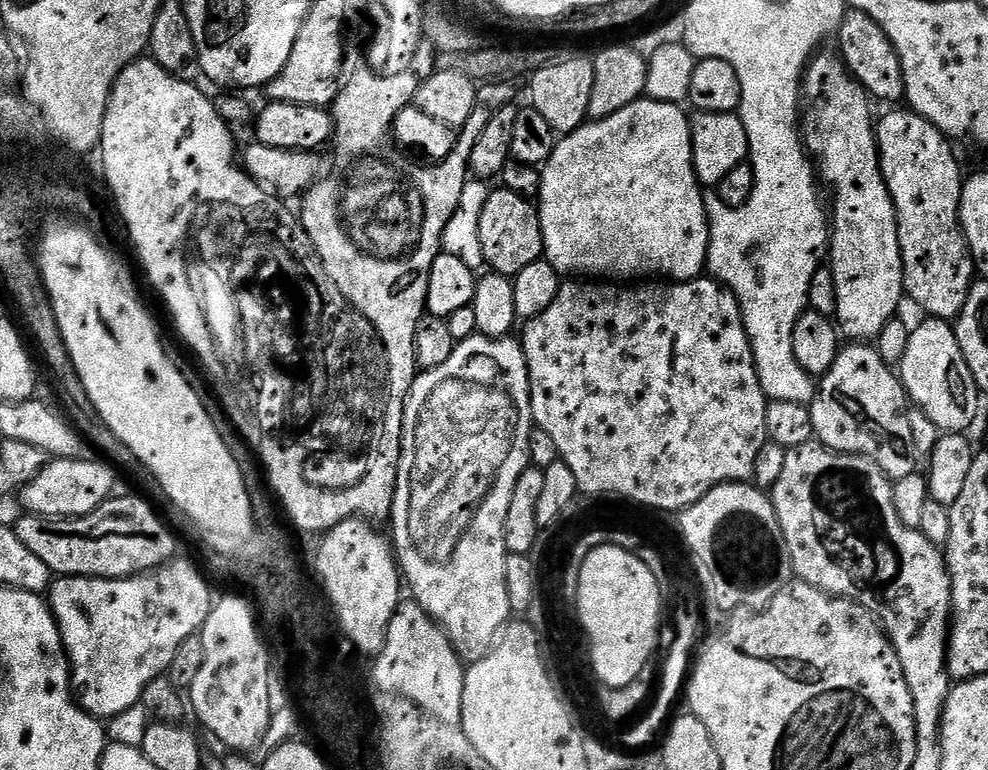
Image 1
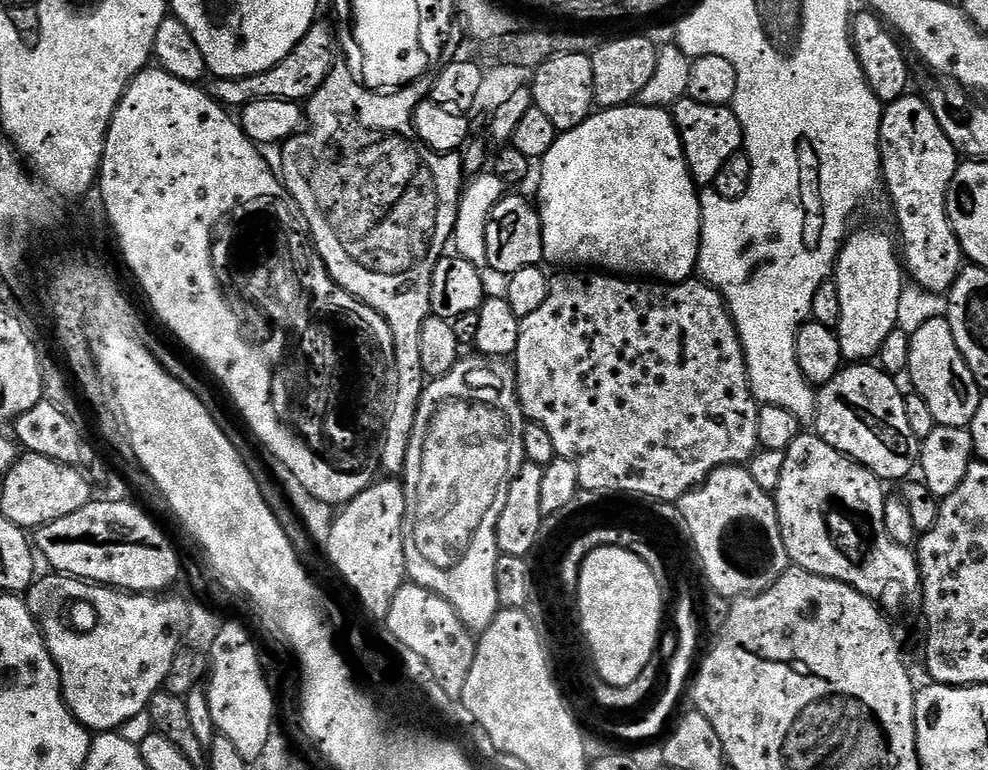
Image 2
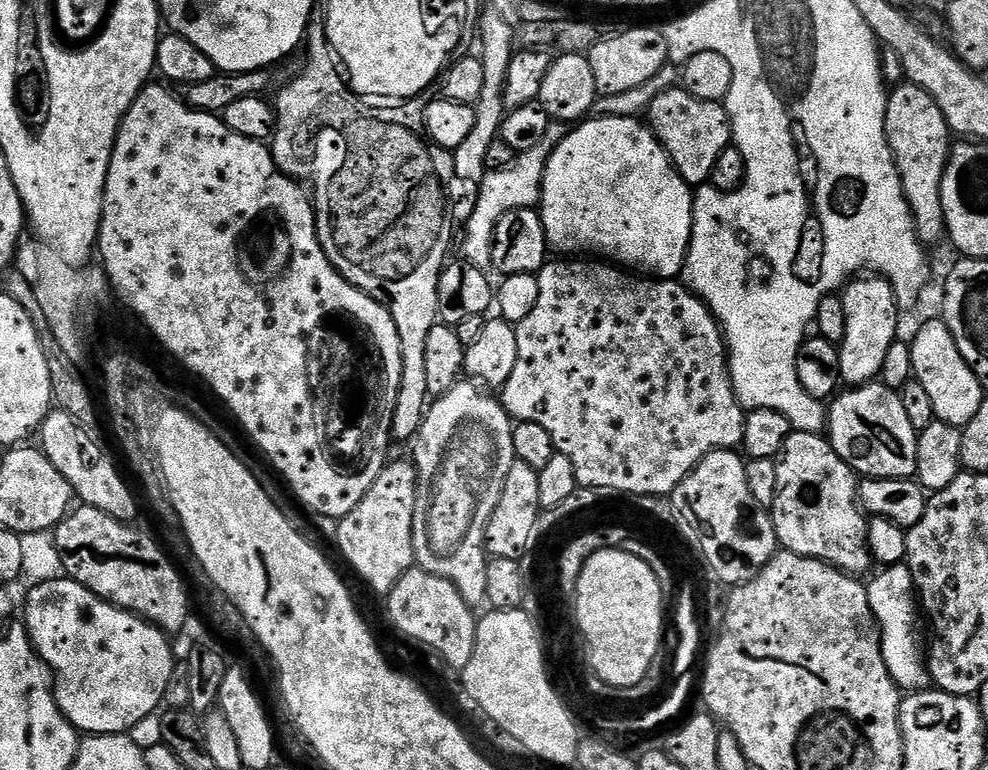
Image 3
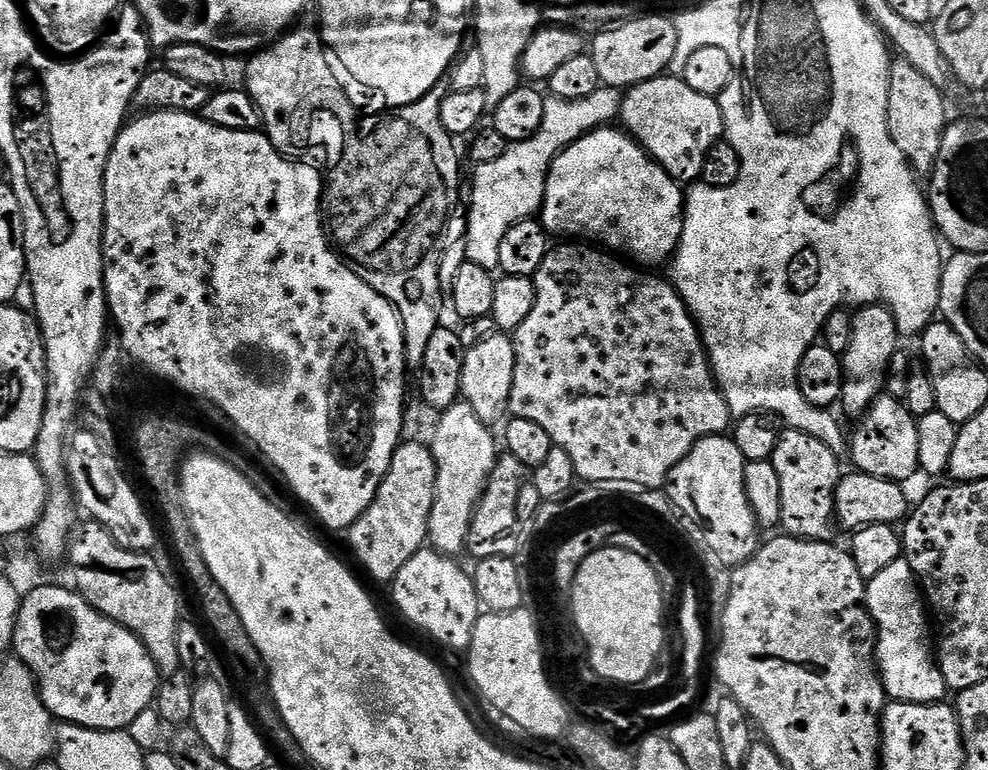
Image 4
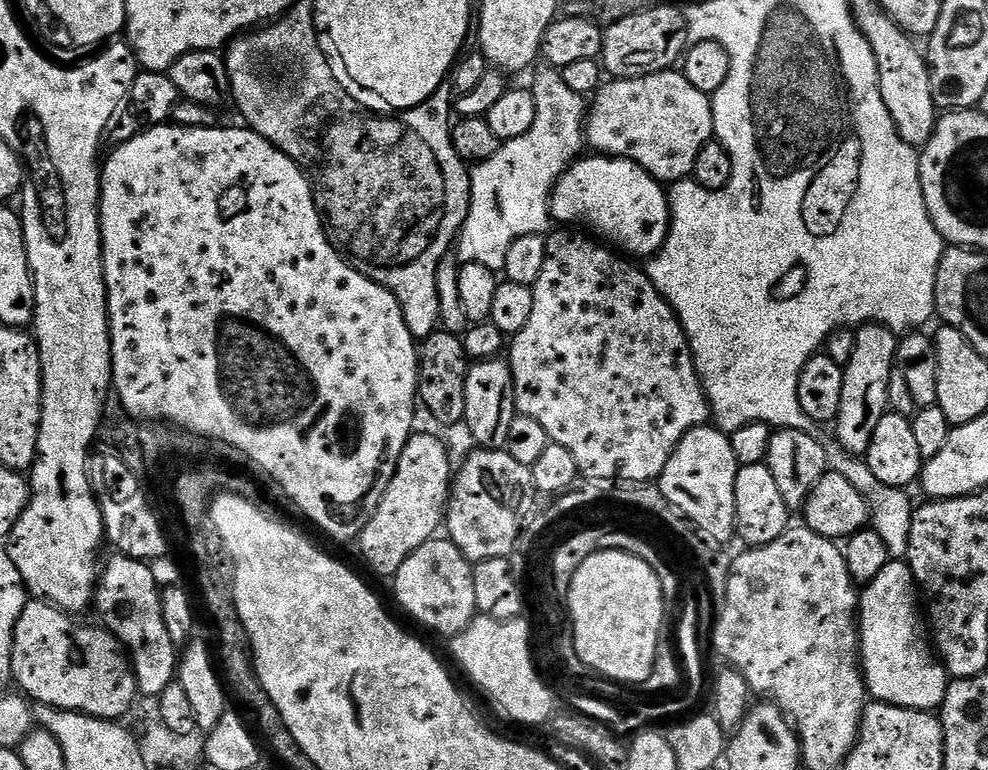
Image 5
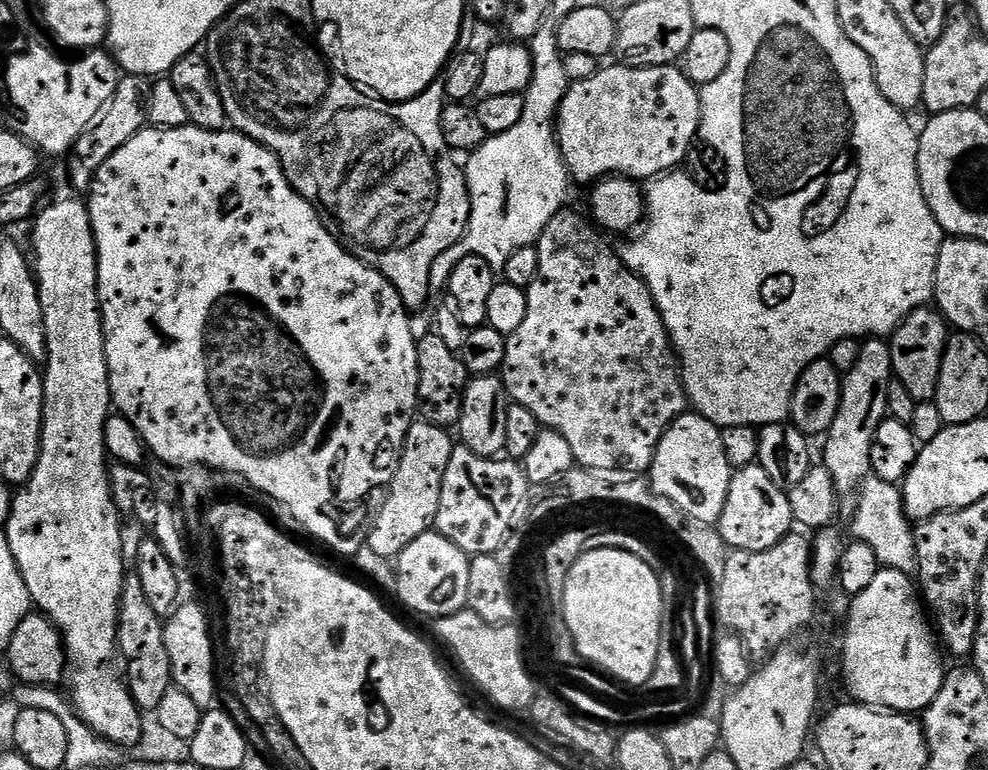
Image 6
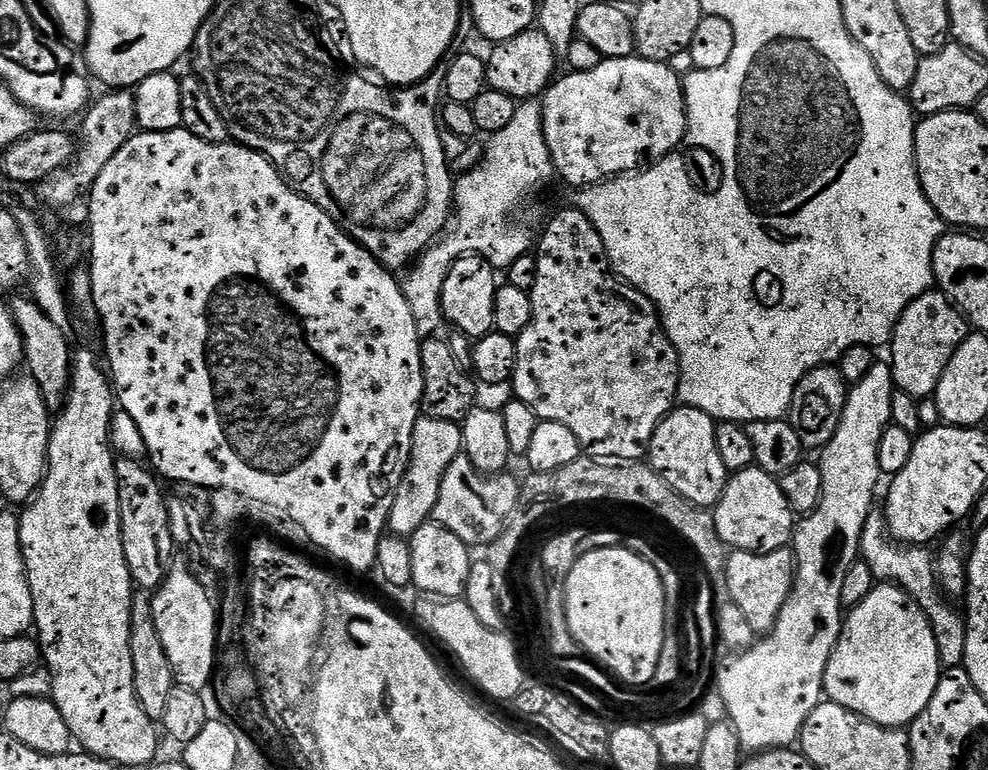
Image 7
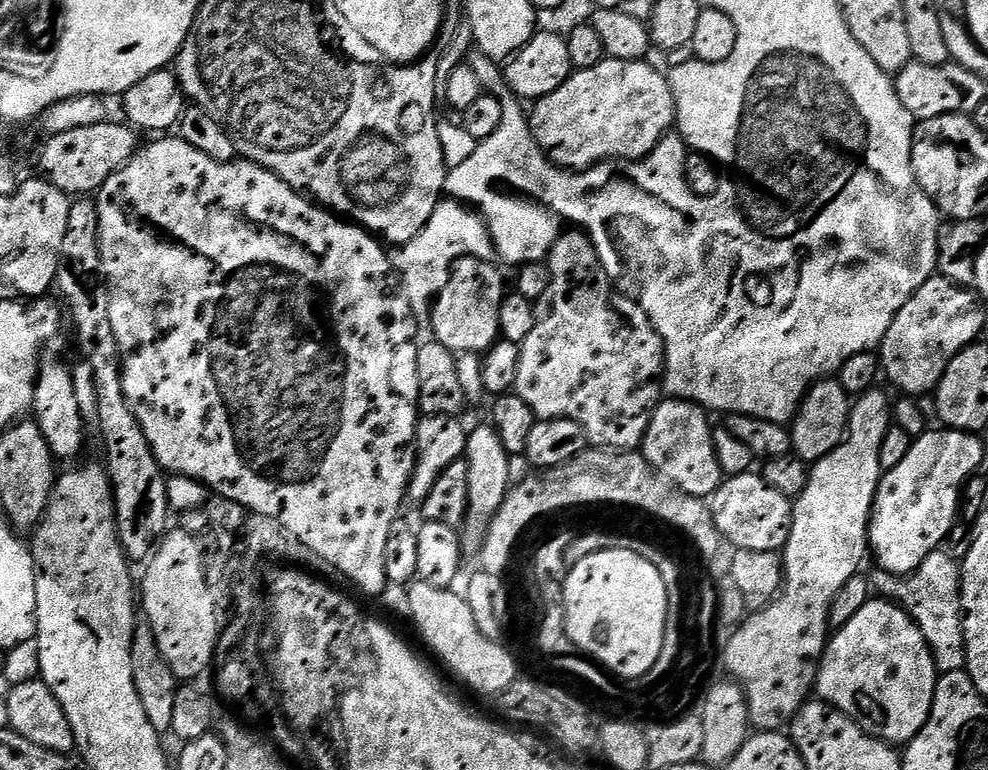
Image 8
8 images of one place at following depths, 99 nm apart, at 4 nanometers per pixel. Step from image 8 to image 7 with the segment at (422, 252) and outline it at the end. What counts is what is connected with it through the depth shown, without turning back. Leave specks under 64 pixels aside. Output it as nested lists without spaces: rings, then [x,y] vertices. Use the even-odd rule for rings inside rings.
[[[533,98],[517,103],[514,118],[507,126],[491,133],[488,149],[482,152],[482,159],[475,168],[467,169],[464,176],[454,184],[454,223],[450,230],[443,233],[442,238],[437,239],[432,247],[424,253],[407,269],[403,277],[402,287],[406,302],[410,302],[410,314],[414,314],[414,326],[421,338],[435,336],[441,330],[440,324],[445,323],[444,313],[440,311],[442,306],[442,286],[448,277],[448,271],[458,258],[463,256],[481,256],[483,260],[492,263],[497,270],[506,270],[518,258],[529,255],[534,244],[534,236],[531,236],[522,225],[516,221],[516,211],[527,202],[531,196],[536,196],[556,176],[556,167],[552,164],[550,150],[546,146],[546,134],[542,126],[543,103]]]

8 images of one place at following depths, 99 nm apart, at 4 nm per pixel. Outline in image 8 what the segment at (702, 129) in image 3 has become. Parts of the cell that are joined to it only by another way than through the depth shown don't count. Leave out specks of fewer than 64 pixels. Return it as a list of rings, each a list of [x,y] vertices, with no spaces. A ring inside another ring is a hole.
[[[606,58],[602,62],[598,62],[598,66],[590,66],[589,68],[581,68],[573,71],[572,75],[566,78],[566,82],[562,82],[562,86],[558,86],[558,90],[554,90],[550,94],[543,96],[542,99],[535,101],[530,108],[532,137],[538,142],[540,149],[548,155],[549,160],[551,160],[553,164],[557,164],[559,168],[565,170],[583,170],[605,162],[631,162],[641,160],[644,156],[649,156],[654,150],[654,146],[658,146],[658,142],[662,142],[662,138],[673,131],[677,120],[676,94],[671,79],[669,79],[665,73],[663,76],[663,74],[652,65],[652,62],[642,60],[613,60]]]

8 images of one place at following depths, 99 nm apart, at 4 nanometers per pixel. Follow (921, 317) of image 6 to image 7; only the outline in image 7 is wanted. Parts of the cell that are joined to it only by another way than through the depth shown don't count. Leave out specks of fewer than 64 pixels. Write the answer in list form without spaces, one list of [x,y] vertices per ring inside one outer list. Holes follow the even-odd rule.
[[[933,290],[922,293],[917,300],[910,302],[910,306],[906,306],[892,330],[890,363],[893,385],[918,401],[935,397],[936,387],[942,374],[946,374],[950,358],[968,335],[968,321],[943,292]]]

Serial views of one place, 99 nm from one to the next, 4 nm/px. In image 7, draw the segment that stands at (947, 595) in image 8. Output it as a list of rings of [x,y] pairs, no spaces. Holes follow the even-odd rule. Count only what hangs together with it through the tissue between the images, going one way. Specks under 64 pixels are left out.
[[[873,510],[866,518],[866,526],[862,526],[862,542],[859,559],[870,566],[870,574],[874,574],[877,582],[895,584],[904,592],[908,592],[918,602],[920,609],[928,615],[930,626],[938,642],[938,654],[944,668],[958,668],[963,665],[966,654],[965,617],[951,608],[949,601],[940,591],[940,583],[936,581],[936,561],[933,549],[928,546],[901,544],[892,537],[884,513]]]

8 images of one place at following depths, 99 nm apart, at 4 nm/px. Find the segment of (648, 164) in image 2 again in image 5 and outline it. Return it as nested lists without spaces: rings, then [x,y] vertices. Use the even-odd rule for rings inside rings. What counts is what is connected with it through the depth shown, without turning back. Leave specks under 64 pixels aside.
[[[588,154],[561,174],[552,190],[550,216],[560,223],[557,225],[579,226],[629,257],[651,258],[664,247],[668,237],[670,196],[665,185],[634,161]]]

